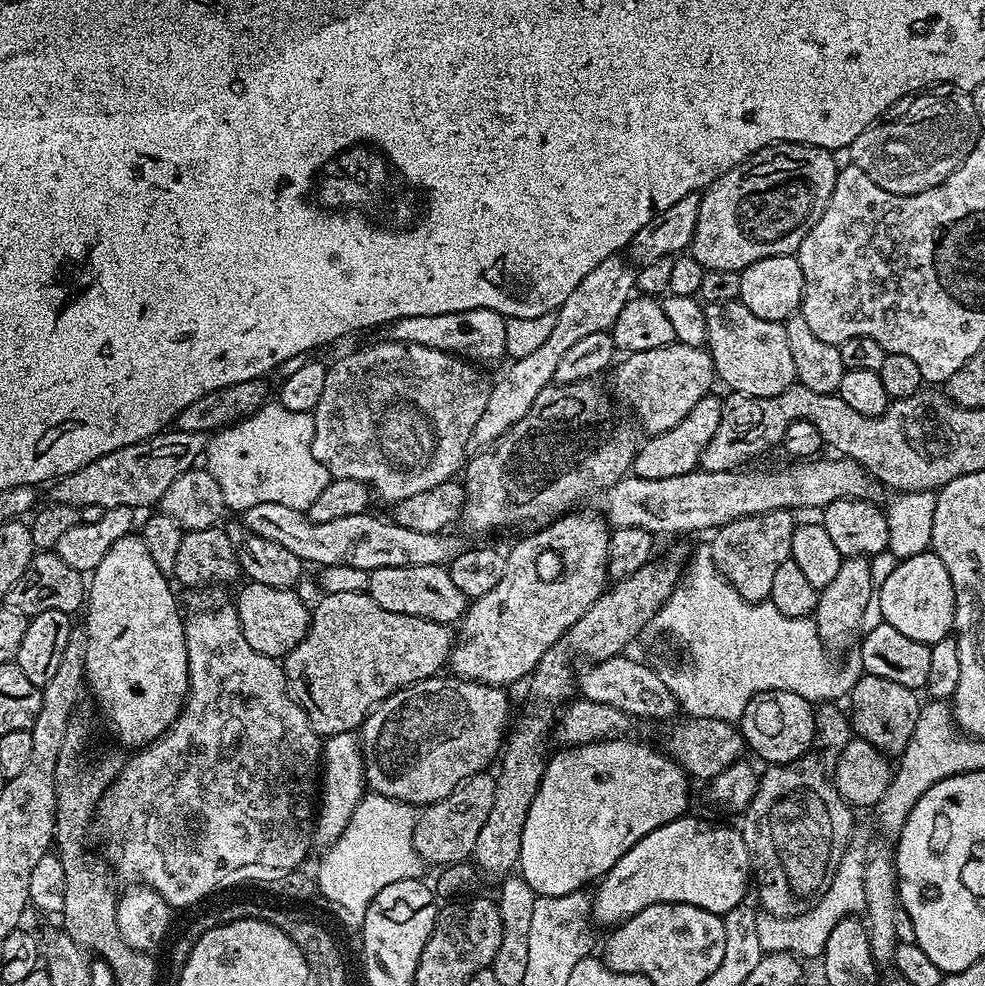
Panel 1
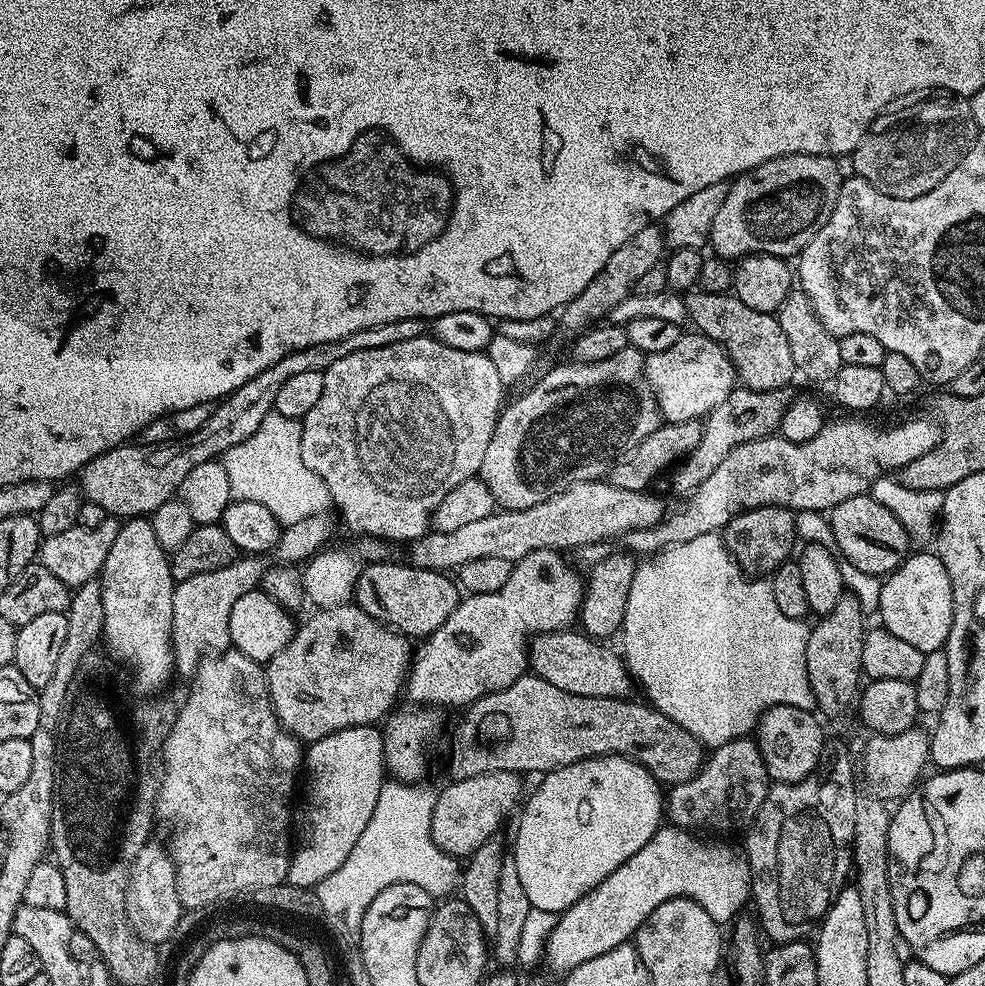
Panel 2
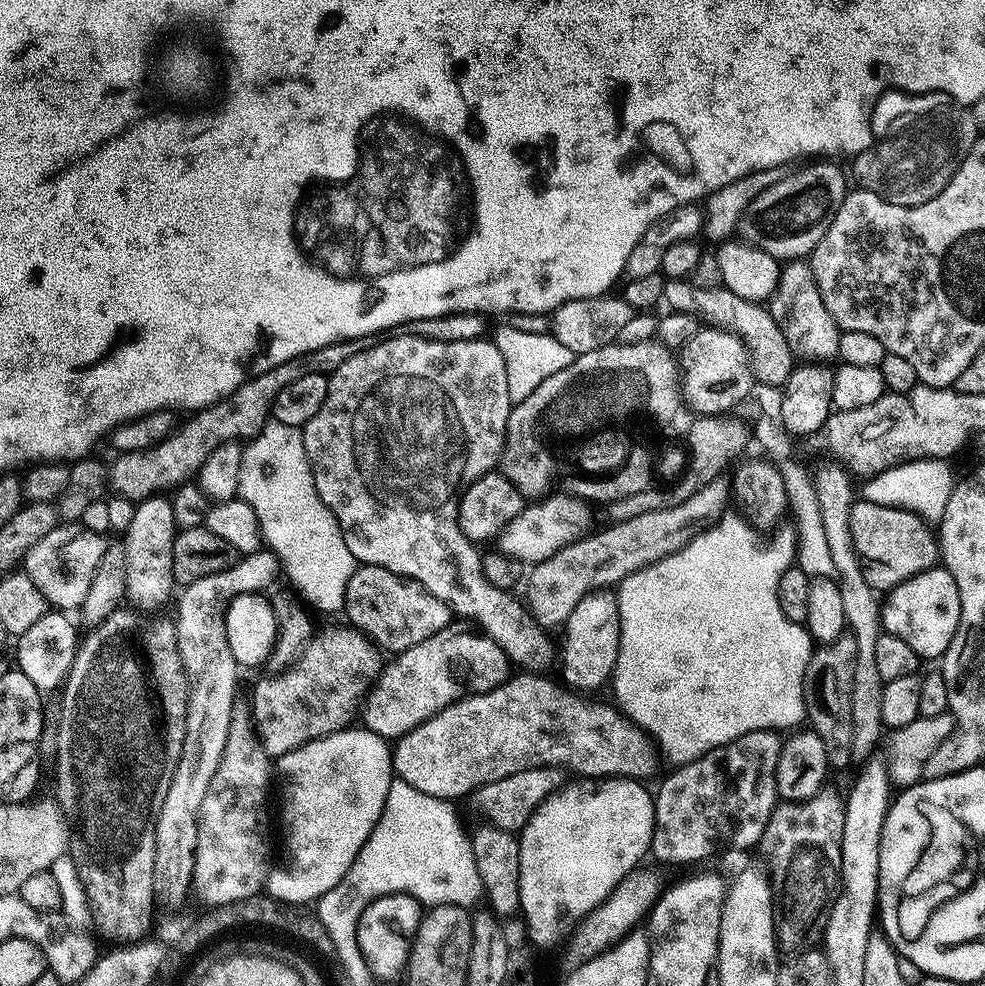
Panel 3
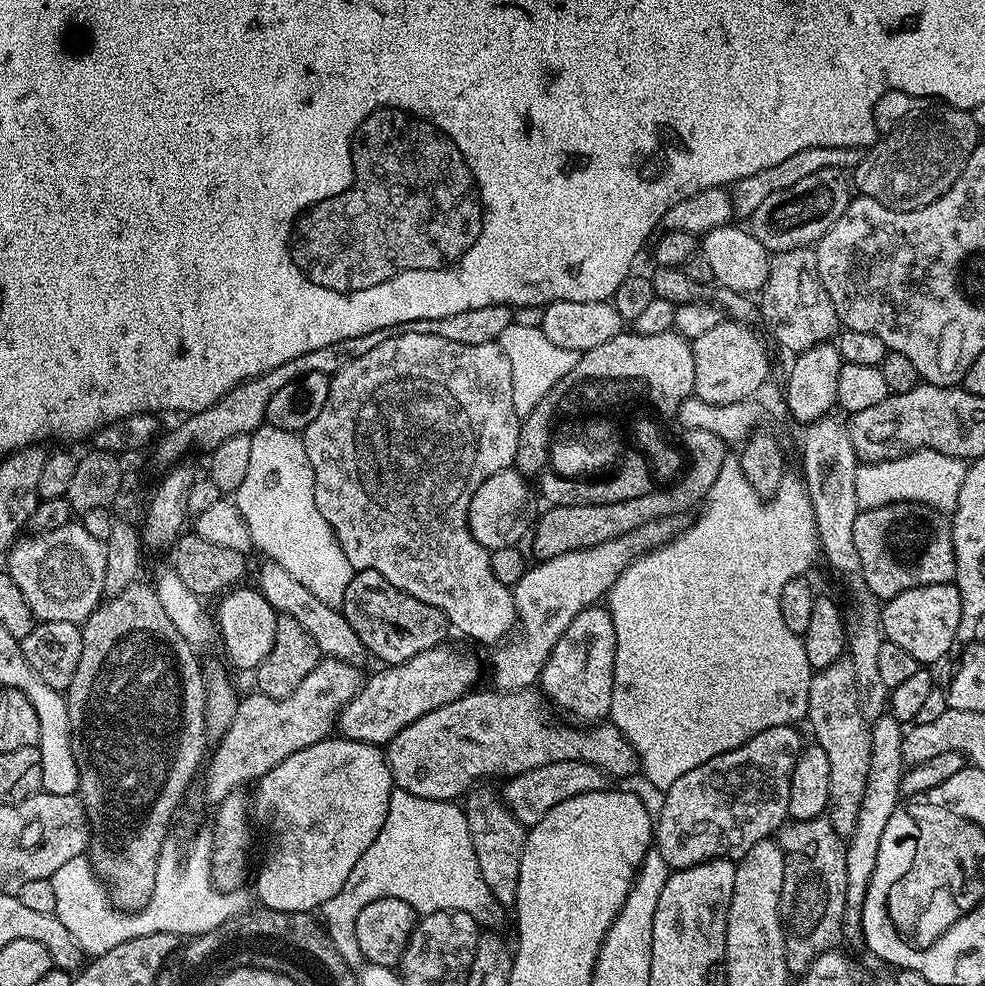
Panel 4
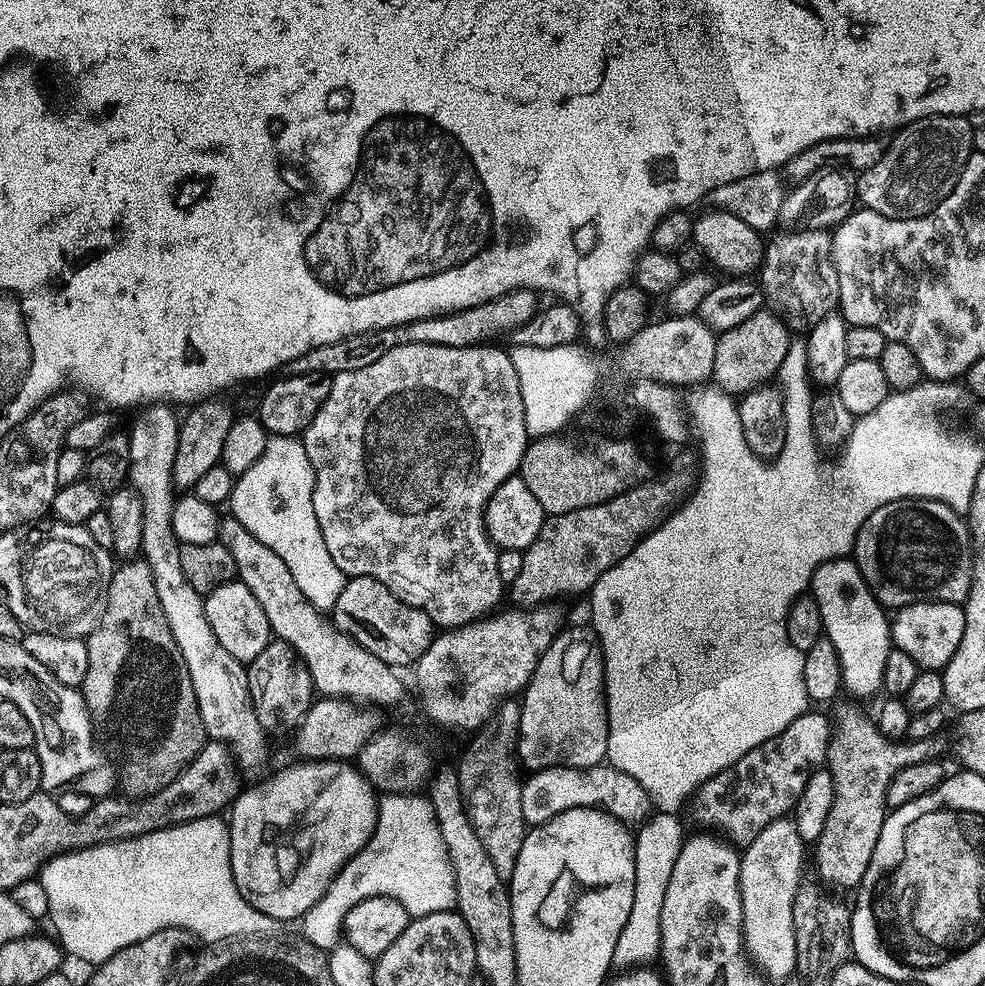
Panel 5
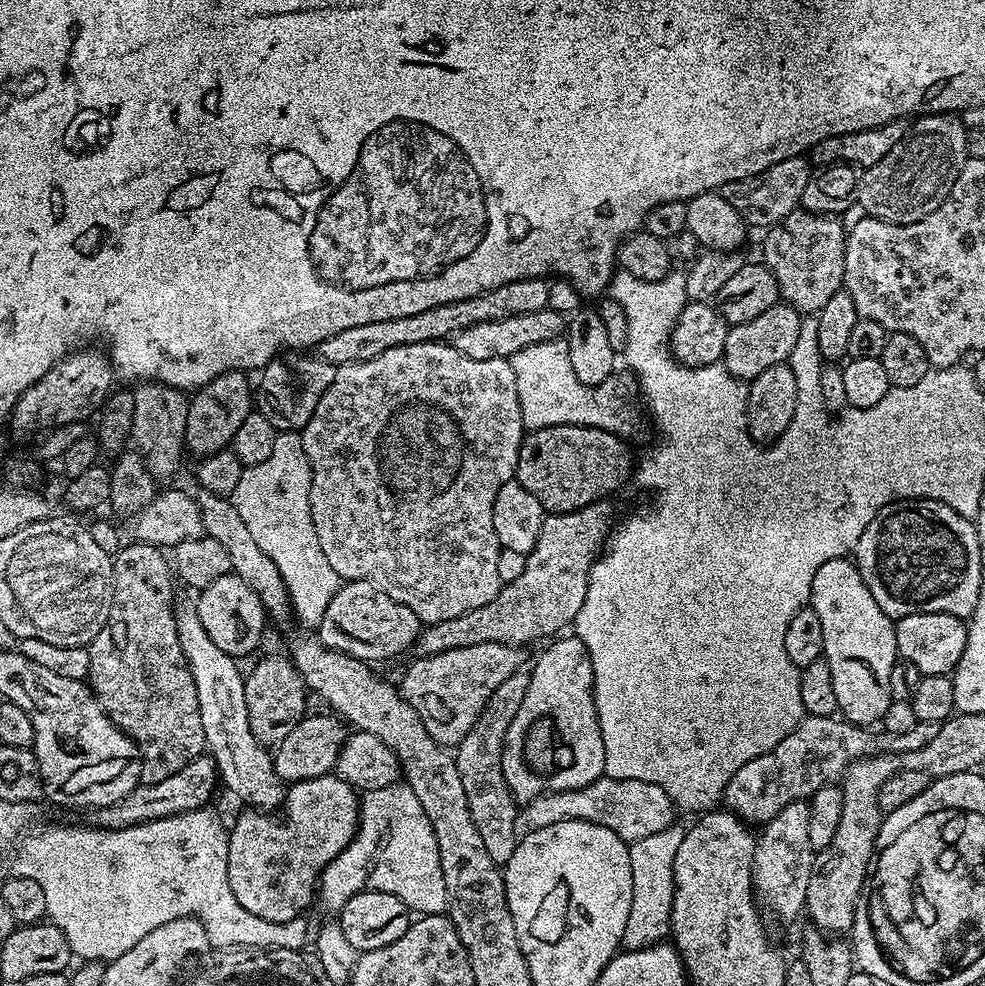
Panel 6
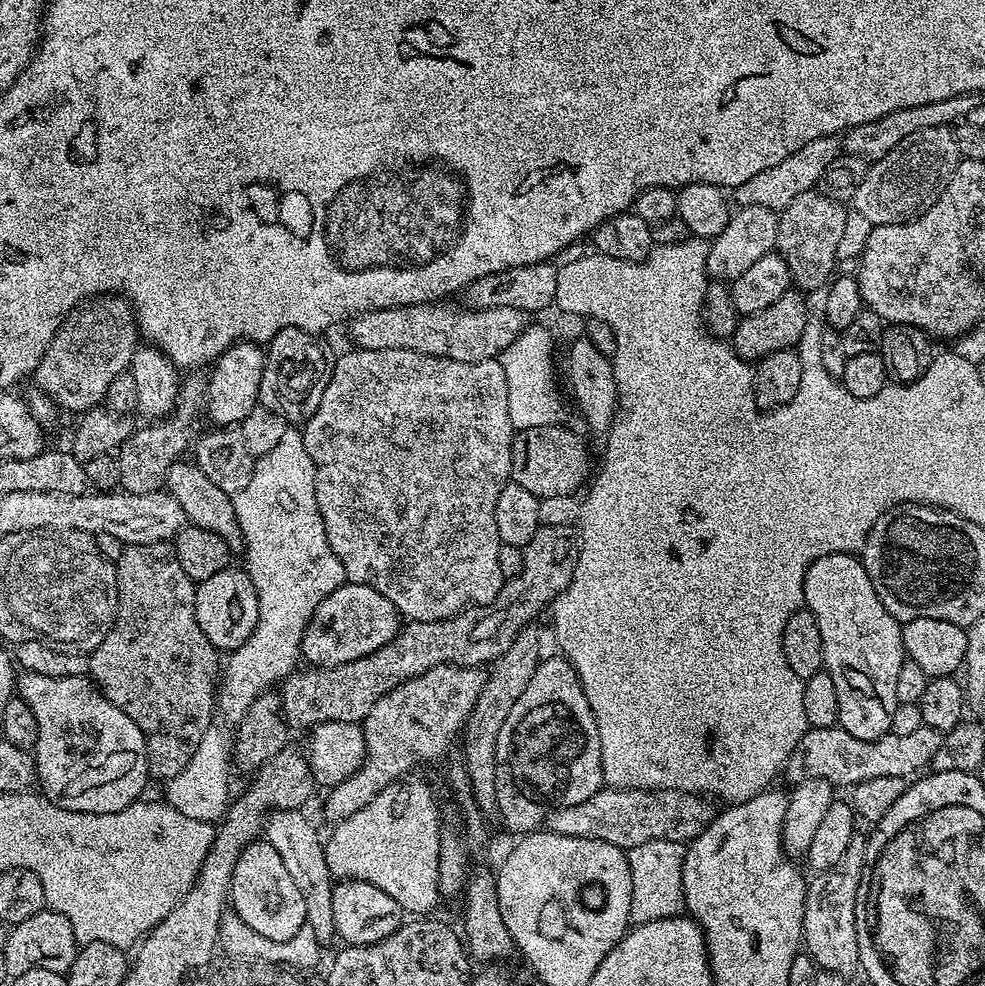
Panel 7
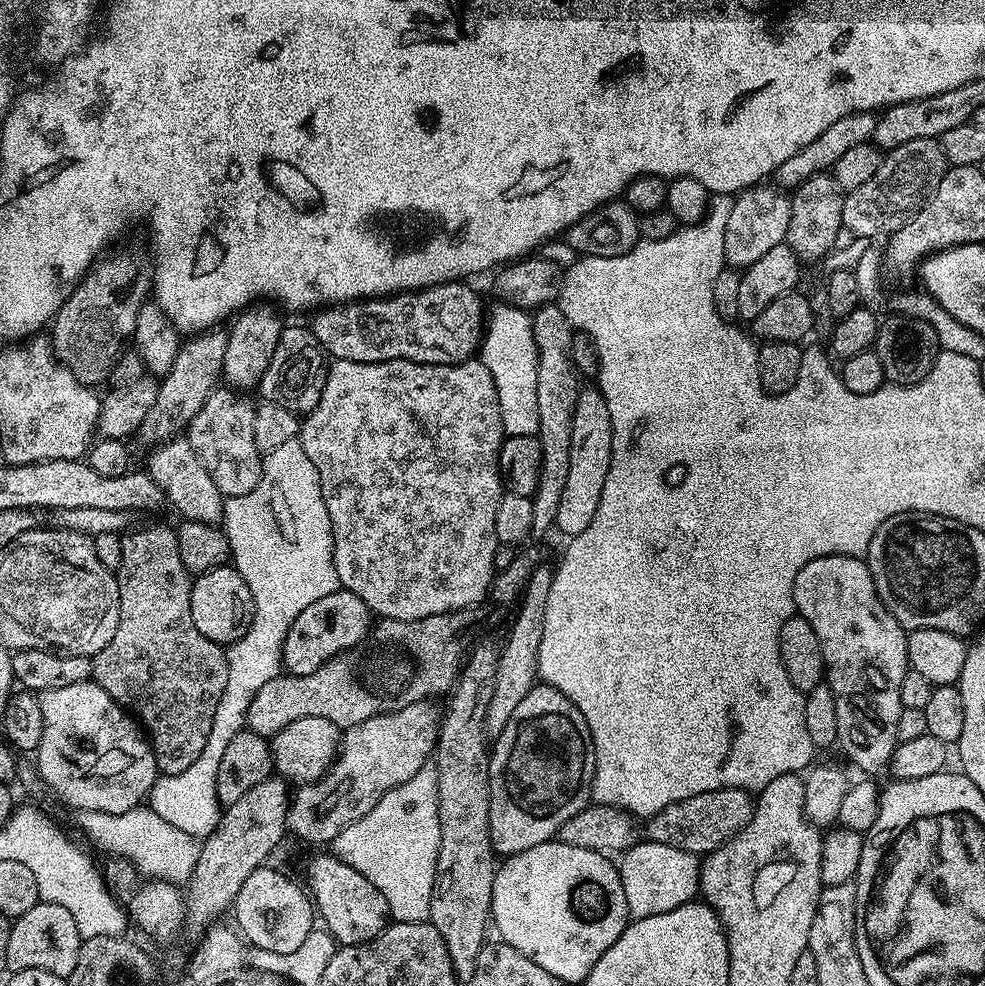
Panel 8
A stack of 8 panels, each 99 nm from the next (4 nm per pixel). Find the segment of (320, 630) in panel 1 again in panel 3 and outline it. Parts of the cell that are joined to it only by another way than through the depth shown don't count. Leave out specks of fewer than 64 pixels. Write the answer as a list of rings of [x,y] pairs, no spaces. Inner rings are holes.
[[[351,626],[343,627],[344,628],[324,628],[321,630],[321,632],[319,629],[319,631],[313,635],[312,639],[309,640],[308,644],[301,649],[299,656],[297,656],[291,664],[284,668],[283,671],[265,675],[265,680],[260,680],[257,682],[256,689],[254,689],[252,692],[252,714],[256,718],[256,722],[258,724],[258,726],[256,725],[256,728],[262,746],[271,757],[282,757],[290,750],[294,750],[306,742],[317,740],[318,738],[326,738],[330,734],[341,732],[344,728],[349,727],[349,725],[355,721],[352,720],[355,718],[355,716],[357,719],[358,713],[361,711],[362,705],[364,704],[368,693],[371,692],[373,684],[379,680],[382,671],[382,659],[380,660],[380,656],[382,657],[381,649],[377,648],[376,645],[373,644],[372,641],[360,631],[360,629]]]

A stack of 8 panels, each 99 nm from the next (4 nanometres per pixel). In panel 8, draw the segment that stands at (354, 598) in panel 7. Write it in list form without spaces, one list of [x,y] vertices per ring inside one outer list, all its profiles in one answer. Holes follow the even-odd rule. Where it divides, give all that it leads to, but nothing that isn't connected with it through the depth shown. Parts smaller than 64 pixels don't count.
[[[341,590],[326,594],[326,598],[318,598],[314,606],[306,606],[306,610],[298,614],[294,626],[288,631],[284,643],[283,671],[290,676],[314,674],[314,670],[321,668],[326,660],[332,660],[361,644],[373,624],[373,613],[366,602],[358,598],[358,594]]]

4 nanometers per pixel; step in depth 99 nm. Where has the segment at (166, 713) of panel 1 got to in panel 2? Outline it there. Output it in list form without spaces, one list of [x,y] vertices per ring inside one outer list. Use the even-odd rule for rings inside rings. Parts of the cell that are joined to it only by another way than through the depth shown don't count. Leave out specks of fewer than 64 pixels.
[[[148,518],[123,521],[102,573],[104,635],[108,648],[132,667],[137,693],[156,694],[174,673],[172,658],[172,561]]]

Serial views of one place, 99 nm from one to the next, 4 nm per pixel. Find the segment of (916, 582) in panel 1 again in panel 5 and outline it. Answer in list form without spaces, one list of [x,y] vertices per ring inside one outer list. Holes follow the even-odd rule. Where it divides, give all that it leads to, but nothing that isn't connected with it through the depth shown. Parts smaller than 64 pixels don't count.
[[[925,598],[895,609],[890,620],[892,643],[901,648],[922,670],[942,670],[954,658],[958,642],[962,642],[966,630],[963,607],[946,600]]]

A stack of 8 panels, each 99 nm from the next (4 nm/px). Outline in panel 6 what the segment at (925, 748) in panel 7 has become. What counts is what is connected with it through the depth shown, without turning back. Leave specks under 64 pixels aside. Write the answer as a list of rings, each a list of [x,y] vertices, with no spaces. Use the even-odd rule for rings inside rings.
[[[805,715],[800,724],[774,746],[766,754],[758,754],[758,758],[750,758],[724,791],[722,801],[727,811],[733,812],[749,826],[763,826],[782,810],[782,806],[790,806],[795,800],[808,800],[824,784],[835,784],[843,777],[844,772],[855,760],[876,754],[899,754],[910,750],[922,750],[926,742],[938,738],[939,724],[917,720],[910,730],[902,734],[890,734],[880,730],[873,738],[867,727],[850,724],[836,716]]]

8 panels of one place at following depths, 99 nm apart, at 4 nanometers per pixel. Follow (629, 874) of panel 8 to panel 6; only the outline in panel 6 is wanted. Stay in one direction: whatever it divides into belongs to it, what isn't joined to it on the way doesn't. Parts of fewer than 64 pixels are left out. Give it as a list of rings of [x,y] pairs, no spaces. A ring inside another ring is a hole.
[[[673,822],[666,830],[650,834],[650,838],[638,838],[628,846],[630,874],[634,874],[634,898],[630,898],[630,918],[626,918],[626,930],[622,945],[627,951],[648,948],[659,944],[671,933],[672,907],[674,906],[674,858],[678,846],[682,846],[685,829]]]

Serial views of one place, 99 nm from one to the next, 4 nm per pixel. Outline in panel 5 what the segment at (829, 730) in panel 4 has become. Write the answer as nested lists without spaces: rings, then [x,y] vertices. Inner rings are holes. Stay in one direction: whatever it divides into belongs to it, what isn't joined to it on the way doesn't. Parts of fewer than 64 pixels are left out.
[[[840,704],[834,716],[834,731],[828,737],[826,767],[834,778],[834,802],[830,818],[815,845],[816,854],[824,872],[842,888],[855,889],[870,866],[878,834],[884,825],[886,805],[884,799],[890,782],[898,770],[923,764],[932,752],[931,741],[913,740],[897,742],[887,740],[876,728],[876,721],[852,704]]]

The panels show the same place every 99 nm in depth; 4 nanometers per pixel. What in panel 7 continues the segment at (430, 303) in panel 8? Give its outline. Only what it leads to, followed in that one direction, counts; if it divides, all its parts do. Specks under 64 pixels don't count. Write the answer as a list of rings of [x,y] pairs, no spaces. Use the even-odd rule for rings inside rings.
[[[452,302],[411,304],[362,312],[350,320],[353,345],[366,350],[414,350],[418,354],[450,358],[454,362],[486,362],[500,357],[506,346],[530,327],[529,313],[514,310],[514,306],[482,310],[448,303]]]

